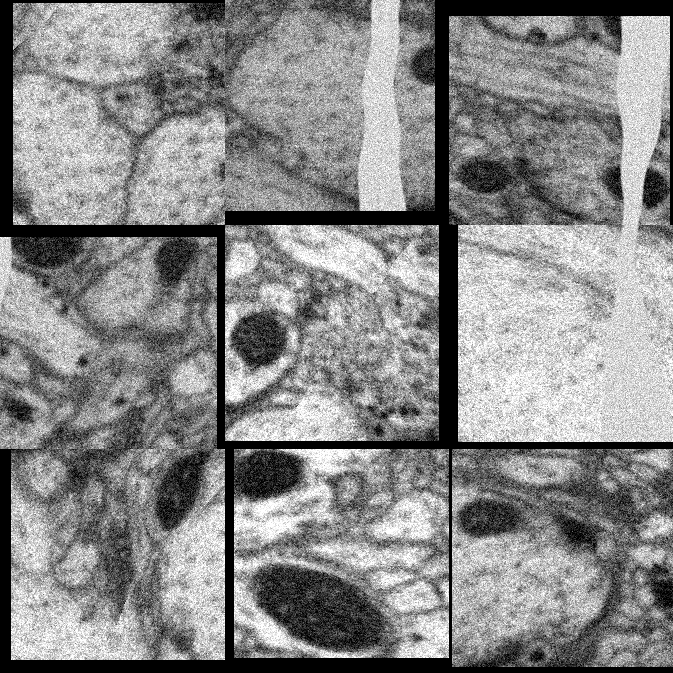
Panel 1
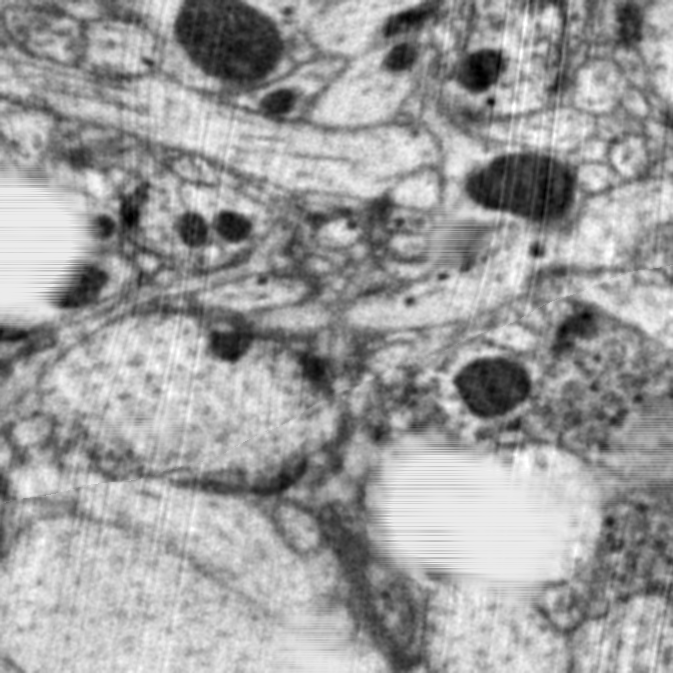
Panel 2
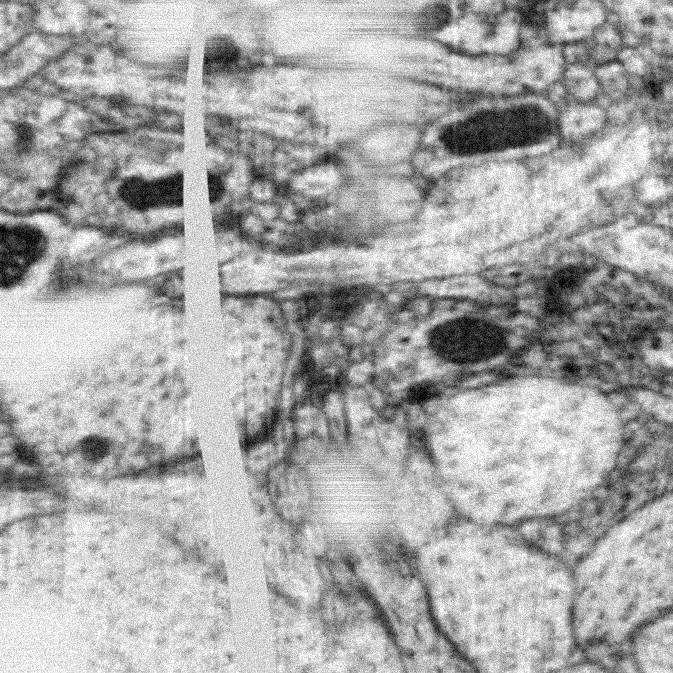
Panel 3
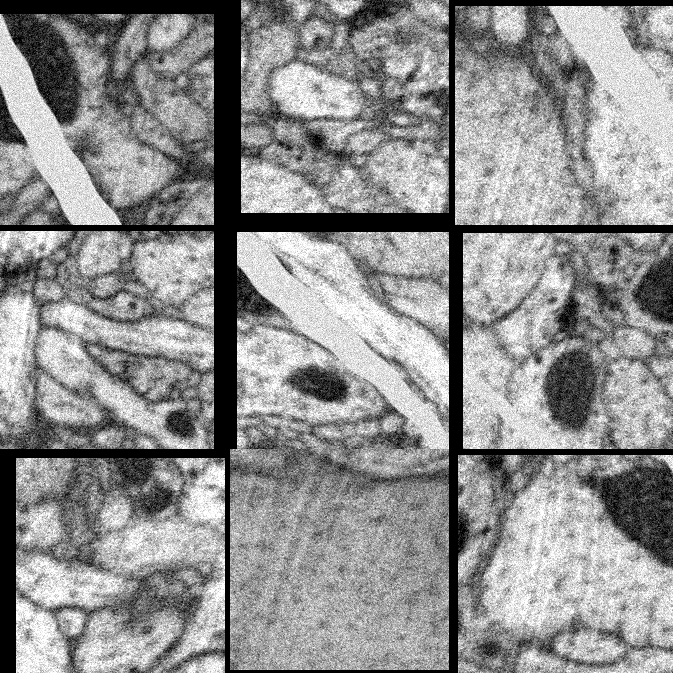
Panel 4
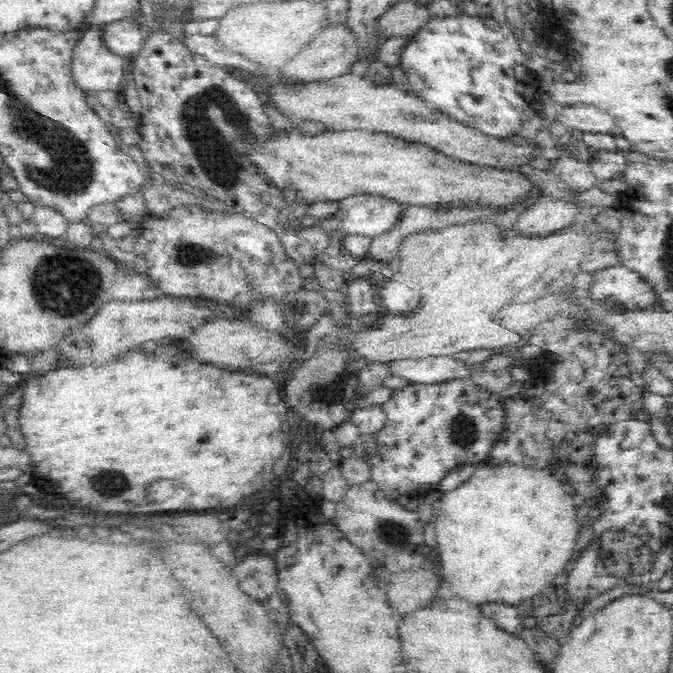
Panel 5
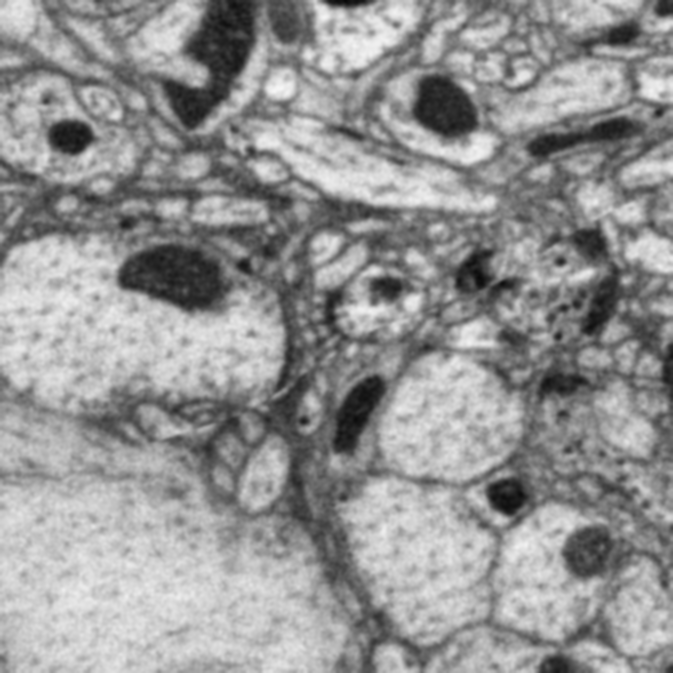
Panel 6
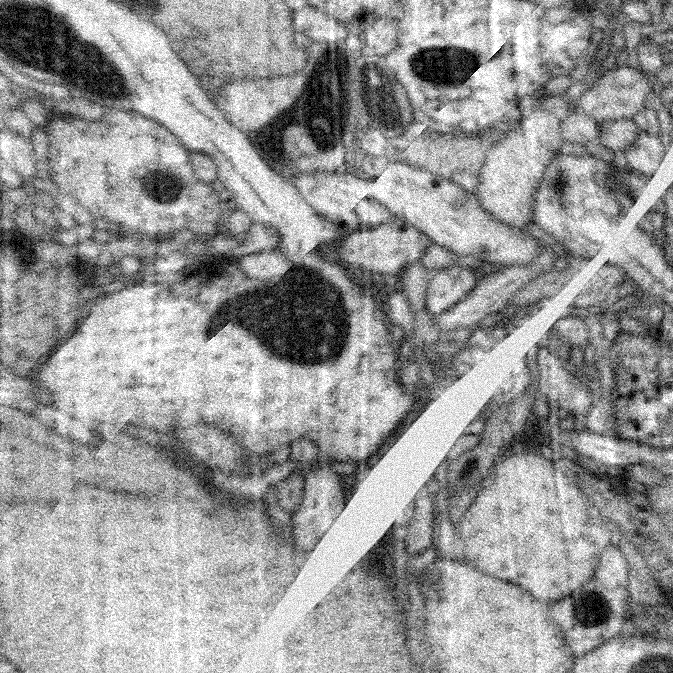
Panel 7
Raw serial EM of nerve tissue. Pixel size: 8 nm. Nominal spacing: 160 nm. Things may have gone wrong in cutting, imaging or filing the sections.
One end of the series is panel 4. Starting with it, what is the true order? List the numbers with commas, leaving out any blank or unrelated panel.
4, 7, 6, 1, 2, 3, 5

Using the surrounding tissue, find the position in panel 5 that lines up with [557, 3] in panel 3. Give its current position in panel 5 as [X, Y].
[559, 97]

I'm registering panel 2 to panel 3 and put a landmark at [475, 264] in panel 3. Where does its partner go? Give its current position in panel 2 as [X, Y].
[479, 312]

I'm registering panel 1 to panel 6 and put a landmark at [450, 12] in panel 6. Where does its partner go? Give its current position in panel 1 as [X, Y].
[384, 525]

